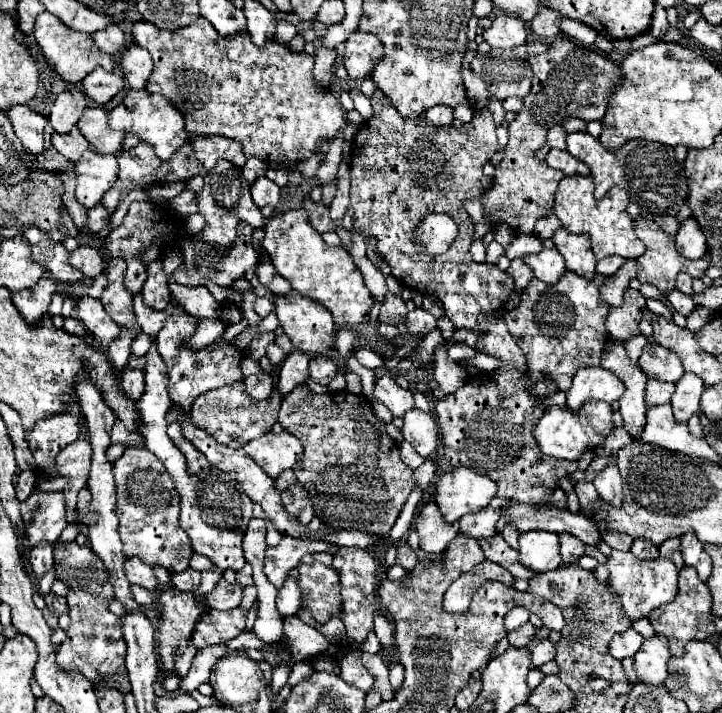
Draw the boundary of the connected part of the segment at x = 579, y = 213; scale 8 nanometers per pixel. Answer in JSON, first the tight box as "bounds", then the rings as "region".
{"bounds":[553,175,645,259],"region":[[[573,175],[573,177],[563,177],[559,181],[553,211],[569,233],[577,233],[577,235],[587,233],[591,237],[591,247],[597,259],[603,259],[609,255],[619,255],[623,259],[637,259],[639,255],[645,253],[645,245],[635,235],[633,219],[625,211],[627,205],[629,205],[629,195],[625,193],[625,189],[613,187],[601,201],[597,201],[593,197],[591,177]]]}

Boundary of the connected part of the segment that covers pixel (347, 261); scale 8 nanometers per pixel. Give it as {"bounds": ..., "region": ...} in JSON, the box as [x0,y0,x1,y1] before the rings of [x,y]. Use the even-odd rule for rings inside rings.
{"bounds":[261,209,373,325],"region":[[[303,209],[275,213],[265,223],[265,237],[261,241],[261,247],[269,255],[277,273],[285,277],[295,291],[321,303],[333,315],[335,325],[357,325],[373,307],[373,297],[365,287],[363,275],[353,263],[351,255],[343,247],[327,245],[321,235],[309,225],[307,213]]]}

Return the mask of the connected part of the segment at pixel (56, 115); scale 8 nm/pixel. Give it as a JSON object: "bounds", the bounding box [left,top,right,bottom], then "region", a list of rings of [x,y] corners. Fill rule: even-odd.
{"bounds":[49,87,87,133],"region":[[[69,87],[67,91],[57,95],[49,115],[49,123],[57,133],[69,133],[81,119],[85,107],[87,107],[87,101],[83,91],[77,87]]]}

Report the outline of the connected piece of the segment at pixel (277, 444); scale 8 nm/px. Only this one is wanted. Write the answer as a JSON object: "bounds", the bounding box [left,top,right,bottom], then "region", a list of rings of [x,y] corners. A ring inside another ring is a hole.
{"bounds":[243,431,303,479],"region":[[[269,431],[269,433],[249,441],[243,449],[273,479],[277,479],[283,471],[293,469],[303,455],[303,447],[301,447],[299,439],[287,431],[283,431],[283,433]]]}

